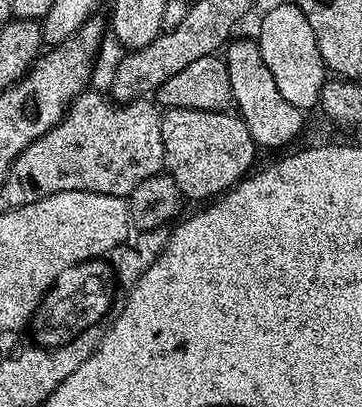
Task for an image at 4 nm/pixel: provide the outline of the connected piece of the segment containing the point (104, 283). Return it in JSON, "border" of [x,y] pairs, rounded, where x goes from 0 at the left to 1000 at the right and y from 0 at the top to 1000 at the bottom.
{"border":[[[249,636],[182,658],[138,703],[83,789],[83,808],[113,857],[171,853],[243,801],[268,799],[298,767],[320,715],[320,686],[296,636]]]}

